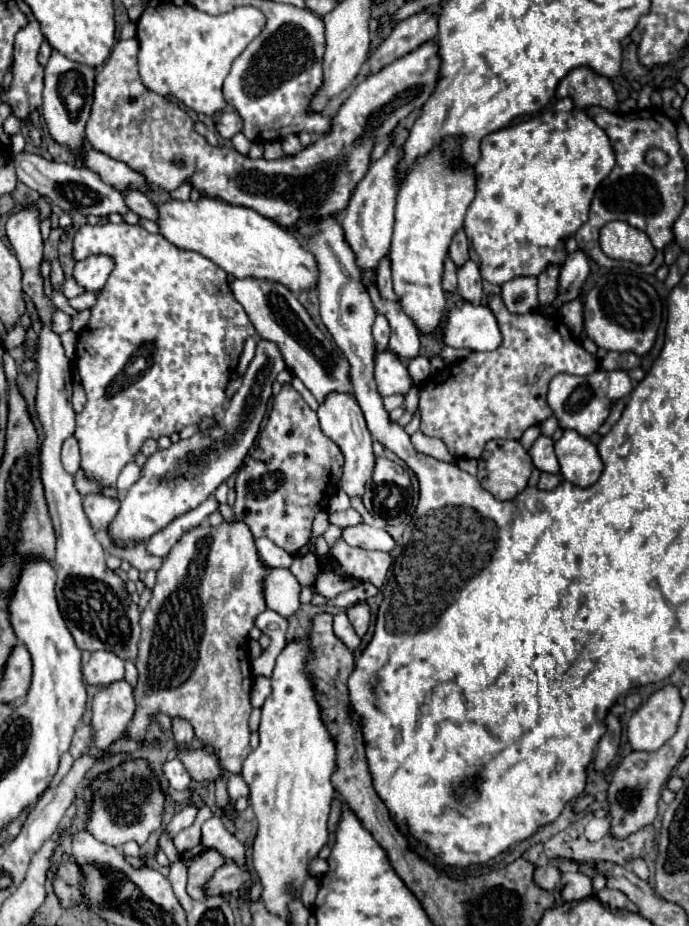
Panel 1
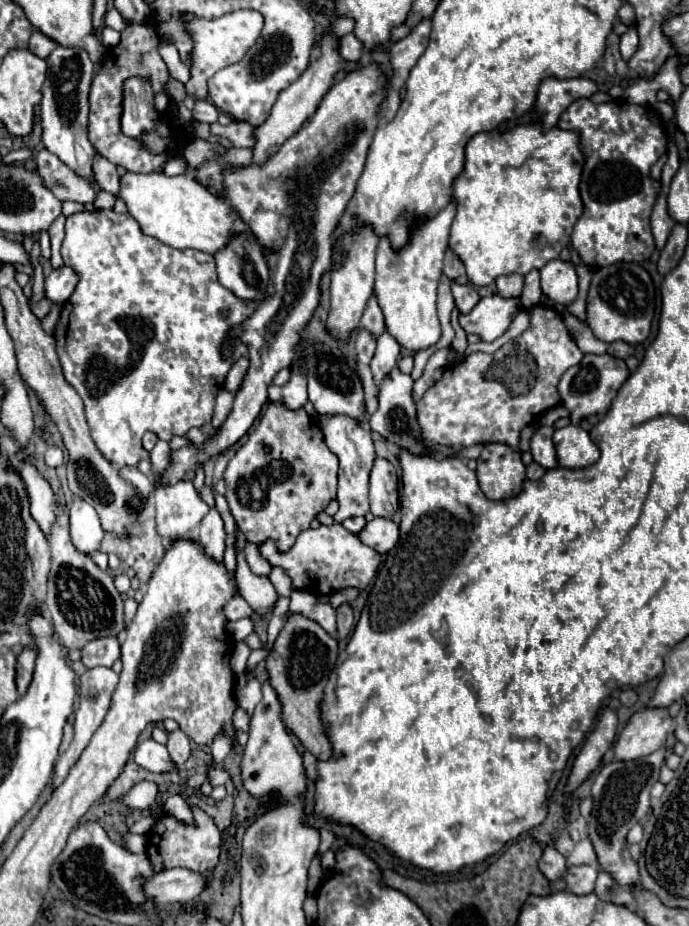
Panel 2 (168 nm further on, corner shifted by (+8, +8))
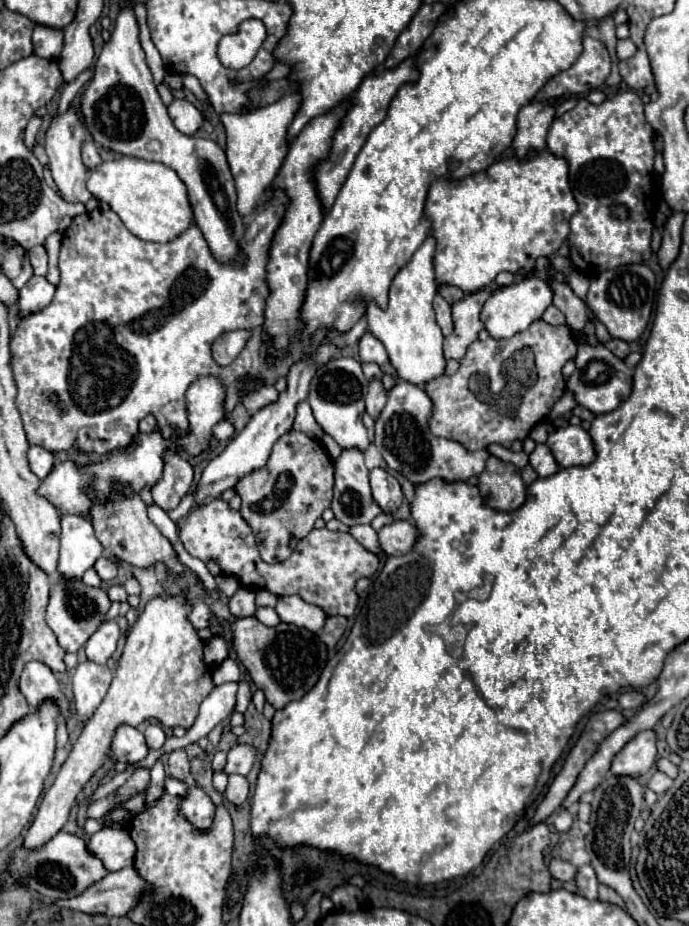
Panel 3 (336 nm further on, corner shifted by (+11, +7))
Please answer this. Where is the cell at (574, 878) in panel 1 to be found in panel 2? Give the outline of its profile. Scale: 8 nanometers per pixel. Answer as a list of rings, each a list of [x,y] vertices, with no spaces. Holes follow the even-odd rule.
[[[576,865],[576,867],[568,867],[564,881],[568,891],[576,893],[576,895],[588,895],[594,889],[594,881],[596,881],[598,869],[590,867],[590,865]]]

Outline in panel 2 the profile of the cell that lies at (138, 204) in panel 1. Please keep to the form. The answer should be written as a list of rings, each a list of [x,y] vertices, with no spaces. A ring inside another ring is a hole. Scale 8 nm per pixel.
[[[98,157],[98,161],[94,163],[94,175],[98,185],[112,193],[114,197],[120,197],[120,175],[118,175],[118,167],[114,163],[110,163],[104,157]]]

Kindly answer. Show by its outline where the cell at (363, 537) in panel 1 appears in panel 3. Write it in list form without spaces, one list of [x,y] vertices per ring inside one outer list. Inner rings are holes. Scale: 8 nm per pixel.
[[[399,520],[399,522],[393,522],[389,526],[383,526],[377,534],[379,534],[379,540],[381,540],[383,552],[393,554],[393,556],[407,554],[419,538],[417,528],[407,520]]]

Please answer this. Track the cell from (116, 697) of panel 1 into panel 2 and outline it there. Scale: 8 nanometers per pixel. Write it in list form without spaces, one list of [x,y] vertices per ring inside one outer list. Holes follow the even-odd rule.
[[[96,667],[96,669],[88,669],[82,677],[80,677],[80,705],[76,711],[76,721],[74,721],[74,741],[68,747],[68,751],[64,755],[58,757],[56,765],[54,765],[54,773],[52,773],[52,789],[60,787],[60,783],[68,777],[70,769],[74,767],[74,763],[78,761],[78,757],[82,755],[82,751],[88,747],[94,731],[102,725],[108,709],[110,709],[110,701],[112,701],[112,693],[118,685],[118,675],[112,669],[106,667]]]

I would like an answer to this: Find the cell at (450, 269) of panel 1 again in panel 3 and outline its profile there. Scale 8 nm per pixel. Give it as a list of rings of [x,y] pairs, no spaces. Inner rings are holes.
[[[437,294],[433,298],[433,308],[437,314],[437,324],[443,330],[443,336],[449,336],[453,332],[453,320],[451,320],[451,306],[441,298],[441,294]]]

